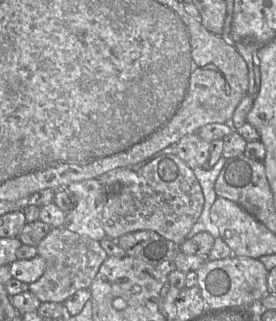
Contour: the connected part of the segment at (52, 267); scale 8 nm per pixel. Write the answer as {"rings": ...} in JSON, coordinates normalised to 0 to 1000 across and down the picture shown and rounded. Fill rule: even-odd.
{"rings":[[[236,707],[185,710],[130,766],[138,791],[163,810],[163,844],[101,903],[149,941],[232,944],[290,900],[322,900],[370,819],[391,794],[362,754],[290,732]]]}

